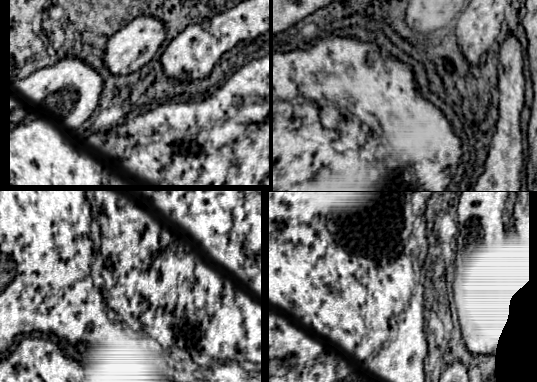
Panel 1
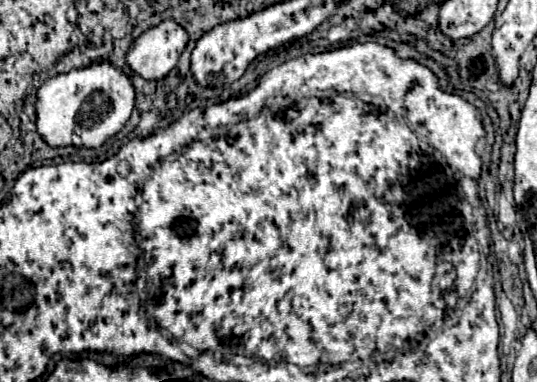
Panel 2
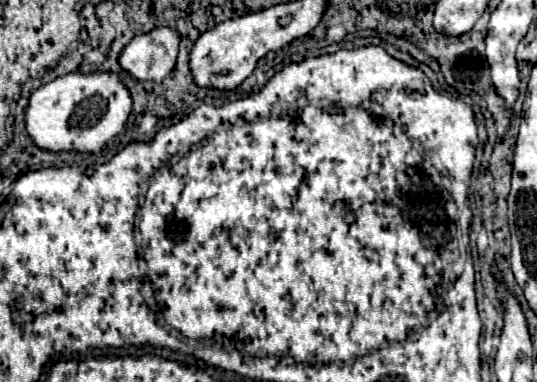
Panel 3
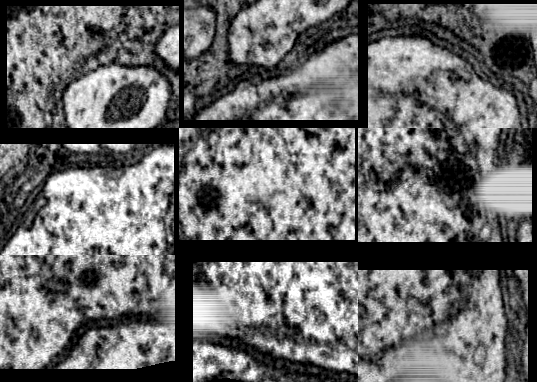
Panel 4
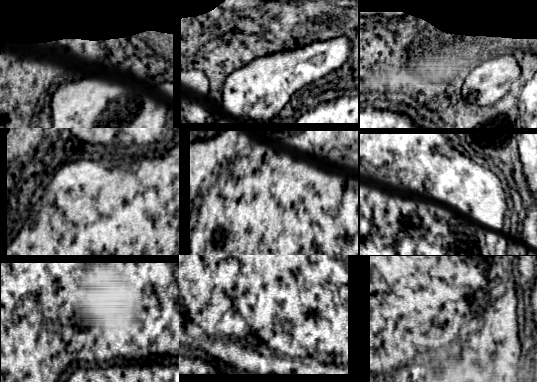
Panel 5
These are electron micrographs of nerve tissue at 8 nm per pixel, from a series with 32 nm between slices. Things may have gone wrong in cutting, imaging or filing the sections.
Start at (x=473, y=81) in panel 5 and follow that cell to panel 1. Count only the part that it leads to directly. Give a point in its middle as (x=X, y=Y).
(x=434, y=6)

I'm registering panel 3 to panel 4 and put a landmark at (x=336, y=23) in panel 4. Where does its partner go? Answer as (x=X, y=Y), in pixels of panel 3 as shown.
(x=296, y=49)

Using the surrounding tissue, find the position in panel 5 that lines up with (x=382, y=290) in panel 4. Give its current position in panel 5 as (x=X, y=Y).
(x=399, y=311)

